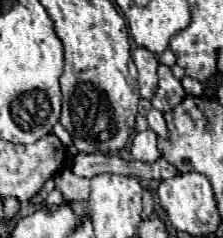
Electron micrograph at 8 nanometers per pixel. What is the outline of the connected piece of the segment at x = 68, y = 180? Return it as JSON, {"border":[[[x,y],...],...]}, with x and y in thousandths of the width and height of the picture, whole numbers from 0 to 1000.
{"border":[[[283,706],[247,739],[247,790],[274,798],[274,815],[283,815],[283,832],[300,849],[318,849],[318,840],[390,840],[399,832],[399,782],[408,782],[399,748],[354,748],[309,706]]]}

